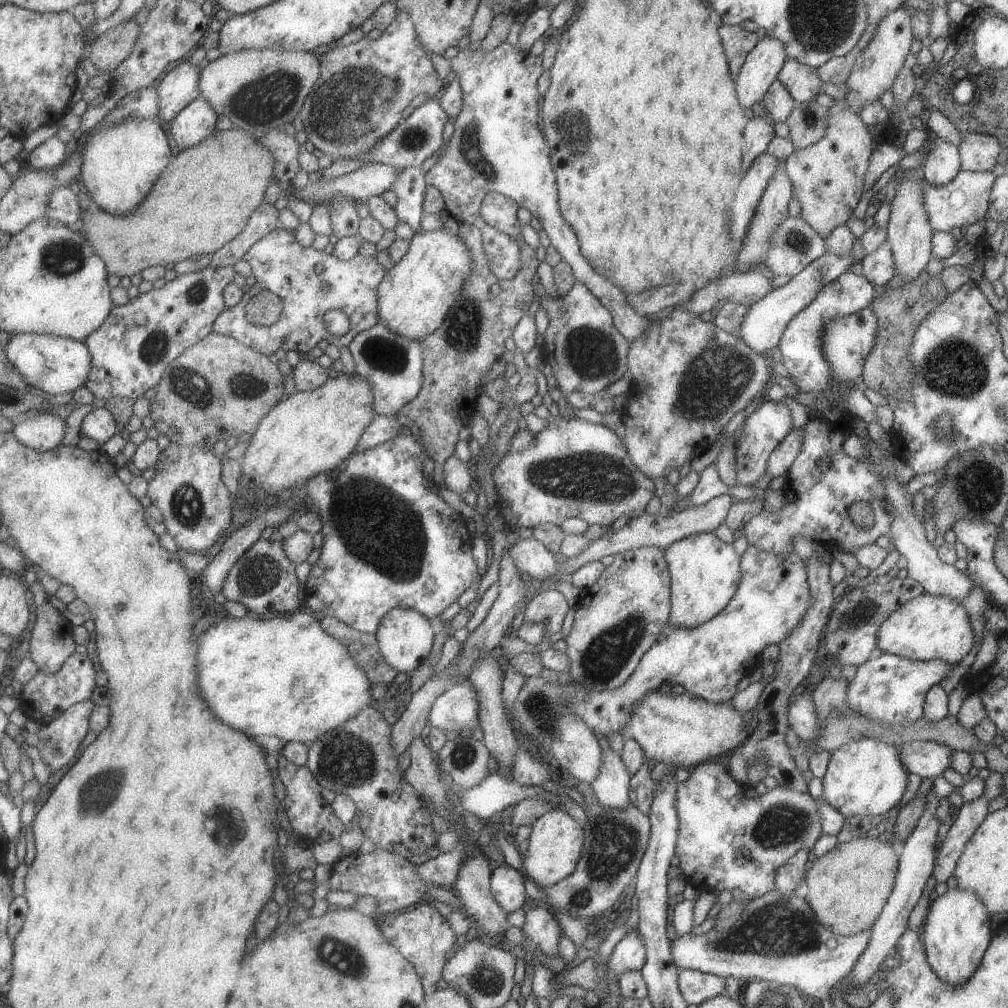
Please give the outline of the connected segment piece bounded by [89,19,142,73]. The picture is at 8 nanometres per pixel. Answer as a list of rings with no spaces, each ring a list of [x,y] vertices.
[[[131,19],[128,23],[123,23],[101,36],[99,43],[90,48],[89,58],[100,72],[107,70],[107,72],[111,73],[131,56],[131,53],[135,50],[134,46],[141,36],[142,27],[139,26],[135,19]]]

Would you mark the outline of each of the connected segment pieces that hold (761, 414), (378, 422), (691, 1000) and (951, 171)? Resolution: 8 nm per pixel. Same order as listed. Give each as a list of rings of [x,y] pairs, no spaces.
[[[771,400],[759,401],[758,408],[748,415],[740,438],[734,445],[737,465],[735,486],[751,486],[766,474],[769,455],[791,429],[791,416],[786,405]]]
[[[376,414],[370,425],[367,426],[364,433],[359,437],[353,453],[377,446],[377,444],[384,443],[405,431],[406,429],[395,419],[395,415]]]
[[[679,969],[676,981],[687,1005],[698,1005],[700,1002],[725,994],[725,979],[711,973]]]
[[[937,141],[923,162],[924,180],[930,185],[946,185],[960,170],[958,148],[951,143]]]

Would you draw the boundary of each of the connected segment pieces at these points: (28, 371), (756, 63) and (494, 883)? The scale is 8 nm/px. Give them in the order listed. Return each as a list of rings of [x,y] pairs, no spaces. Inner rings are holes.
[[[17,333],[5,349],[9,360],[16,366],[31,388],[49,395],[64,395],[85,386],[91,374],[92,352],[84,341],[69,337]]]
[[[765,35],[747,53],[738,75],[733,78],[739,104],[749,108],[778,78],[778,72],[787,59],[784,44],[776,38]]]
[[[503,863],[490,872],[490,891],[497,904],[506,912],[517,910],[525,902],[524,878]]]

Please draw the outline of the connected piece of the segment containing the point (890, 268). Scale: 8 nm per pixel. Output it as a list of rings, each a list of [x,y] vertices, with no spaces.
[[[887,245],[879,246],[870,253],[864,254],[860,263],[862,264],[861,275],[872,282],[875,287],[883,286],[896,275],[893,255]]]

